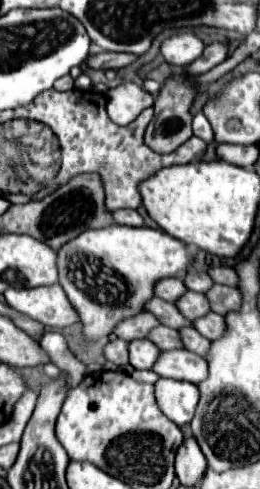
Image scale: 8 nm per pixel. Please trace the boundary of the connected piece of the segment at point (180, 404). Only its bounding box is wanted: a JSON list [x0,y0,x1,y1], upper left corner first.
[154,378,200,426]

